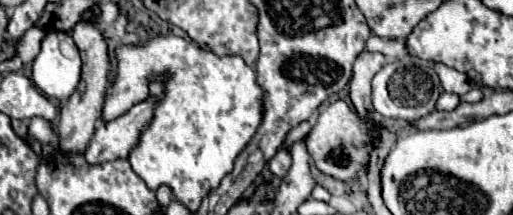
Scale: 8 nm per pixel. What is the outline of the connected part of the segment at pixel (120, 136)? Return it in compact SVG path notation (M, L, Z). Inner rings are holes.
M160 81L150 85L152 99L134 105L130 113L110 121L102 123L84 153L88 165L102 165L114 159L126 159L130 155L130 149L138 143L138 133L150 123L150 117L154 113L154 103L158 97L162 97L162 85Z

